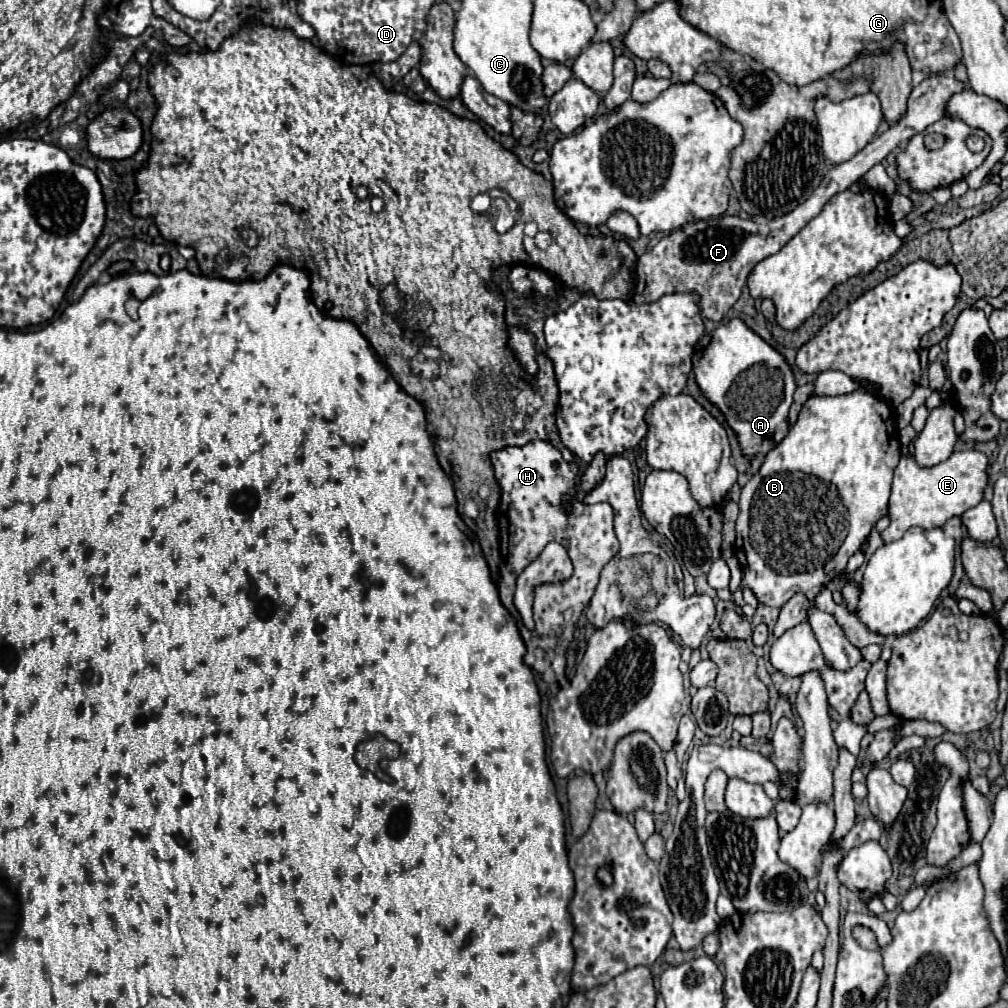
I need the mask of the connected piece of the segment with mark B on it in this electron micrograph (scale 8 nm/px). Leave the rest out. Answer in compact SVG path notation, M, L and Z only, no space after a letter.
M857 388L857 390L853 390L849 394L841 394L841 396L817 396L817 394L809 396L809 400L803 404L799 418L793 424L793 428L789 430L789 434L783 438L781 444L777 444L765 456L759 472L741 490L737 534L743 538L743 550L745 550L745 558L747 558L747 566L743 568L741 586L753 590L753 594L757 596L759 602L763 602L767 606L777 606L777 608L781 608L797 592L803 592L809 600L813 600L817 596L817 592L827 582L835 580L843 572L843 568L847 566L847 560L859 550L861 542L869 536L875 522L887 514L891 478L893 478L893 470L899 462L899 454L901 454L901 444L899 444L899 436L897 436L897 424L895 424L893 408L883 398L879 398L879 394L873 394L865 388Z

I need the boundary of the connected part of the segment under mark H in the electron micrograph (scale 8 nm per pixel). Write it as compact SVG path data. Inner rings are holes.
M535 440L525 446L509 446L497 452L491 452L491 462L495 468L495 478L501 488L501 500L495 510L497 526L499 526L499 542L501 542L501 566L499 566L499 596L503 606L511 612L511 616L521 622L517 608L513 606L515 580L533 560L541 554L541 550L551 542L561 542L571 556L573 576L563 582L547 582L535 588L533 600L533 620L535 628L525 630L519 624L523 634L527 654L525 664L541 674L545 682L557 682L557 674L553 670L553 660L563 654L565 646L573 640L575 624L589 604L595 586L599 582L601 568L619 552L619 540L613 532L613 508L607 502L601 504L583 504L577 500L577 464L565 462L561 452L545 440ZM565 504L571 504L571 510L565 510Z

